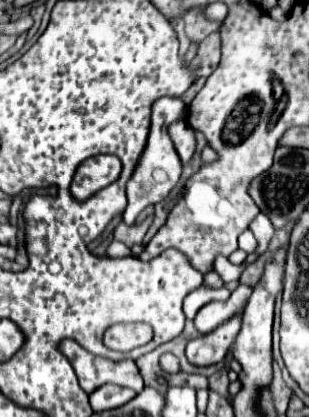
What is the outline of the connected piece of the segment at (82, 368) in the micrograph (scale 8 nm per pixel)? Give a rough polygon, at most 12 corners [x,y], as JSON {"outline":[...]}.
{"outline":[[75,340],[59,342],[81,388],[117,384],[137,394],[144,381],[133,360],[105,360]]}

